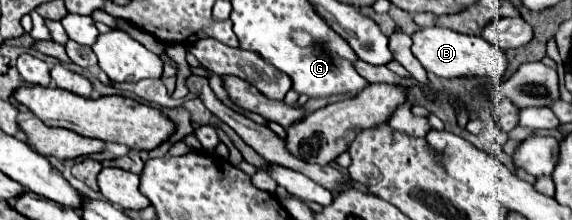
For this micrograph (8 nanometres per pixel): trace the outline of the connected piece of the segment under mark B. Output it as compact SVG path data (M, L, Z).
M420 28L412 34L412 54L420 60L420 64L442 78L458 78L458 76L488 76L492 80L502 80L506 72L506 56L482 36L460 34L450 28Z

